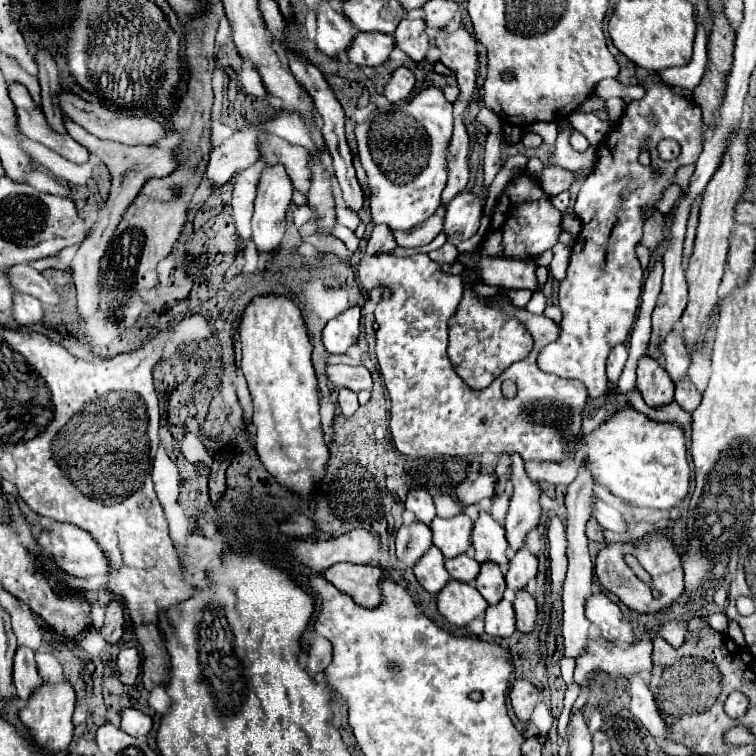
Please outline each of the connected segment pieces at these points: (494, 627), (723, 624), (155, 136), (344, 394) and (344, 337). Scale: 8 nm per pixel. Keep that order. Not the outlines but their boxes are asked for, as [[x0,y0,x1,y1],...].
[[484,591,516,637],[703,613,729,633],[60,91,170,147],[338,389,358,415],[324,305,360,353]]

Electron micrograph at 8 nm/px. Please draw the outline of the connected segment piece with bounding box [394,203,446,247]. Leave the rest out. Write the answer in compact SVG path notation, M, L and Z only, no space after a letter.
M442 203L438 213L434 213L434 217L426 219L422 225L416 225L414 229L408 229L408 231L394 231L394 239L398 241L398 245L402 247L420 247L420 245L426 245L430 243L444 227L444 209L446 205Z

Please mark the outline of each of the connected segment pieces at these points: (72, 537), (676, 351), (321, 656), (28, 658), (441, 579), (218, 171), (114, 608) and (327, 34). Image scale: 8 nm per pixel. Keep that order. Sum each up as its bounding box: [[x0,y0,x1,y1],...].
[[46,523,108,577],[662,329,690,381],[308,637,332,673],[14,647,42,699],[414,545,450,593],[204,129,260,189],[100,601,124,645],[316,1,356,57]]

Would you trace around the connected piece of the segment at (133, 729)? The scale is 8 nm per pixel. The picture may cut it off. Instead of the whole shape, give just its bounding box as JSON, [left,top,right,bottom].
[120,707,152,737]

